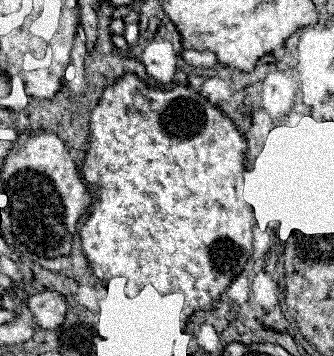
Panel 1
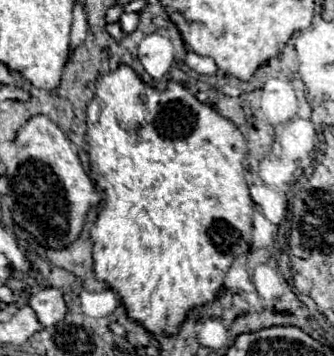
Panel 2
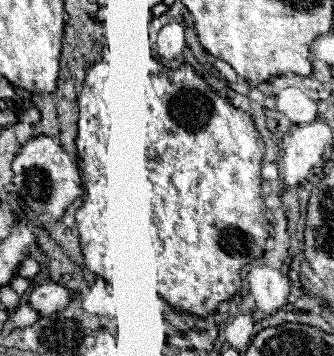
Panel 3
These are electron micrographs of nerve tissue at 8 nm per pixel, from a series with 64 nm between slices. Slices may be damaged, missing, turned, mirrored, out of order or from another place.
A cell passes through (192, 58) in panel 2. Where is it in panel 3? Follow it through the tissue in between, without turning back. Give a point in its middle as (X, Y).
(225, 70)

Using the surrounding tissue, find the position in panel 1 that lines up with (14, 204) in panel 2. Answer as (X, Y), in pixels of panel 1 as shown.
(11, 207)

